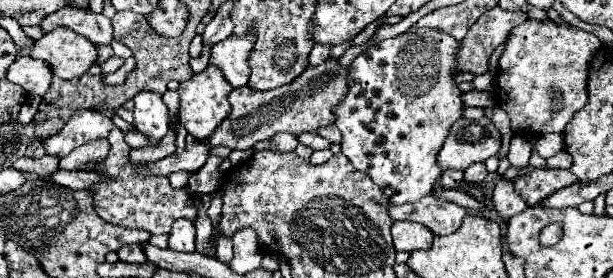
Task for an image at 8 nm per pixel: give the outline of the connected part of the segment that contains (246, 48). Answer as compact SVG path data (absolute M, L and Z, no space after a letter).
M232 35L230 39L224 39L222 43L216 43L212 47L210 65L216 65L232 87L248 85L250 69L246 59L252 45L254 45L254 35L246 35L246 37Z

